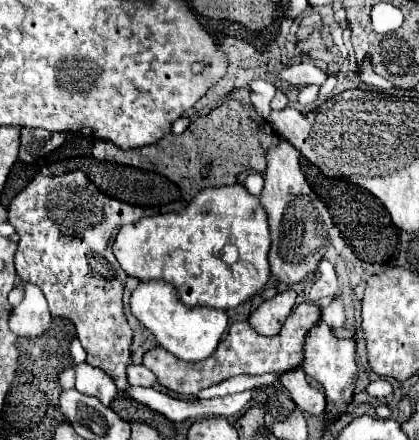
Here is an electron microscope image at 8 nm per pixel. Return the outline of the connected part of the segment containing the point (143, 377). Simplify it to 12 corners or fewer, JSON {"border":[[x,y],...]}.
{"border":[[131,364],[127,368],[131,386],[153,388],[155,374],[149,368]]}

